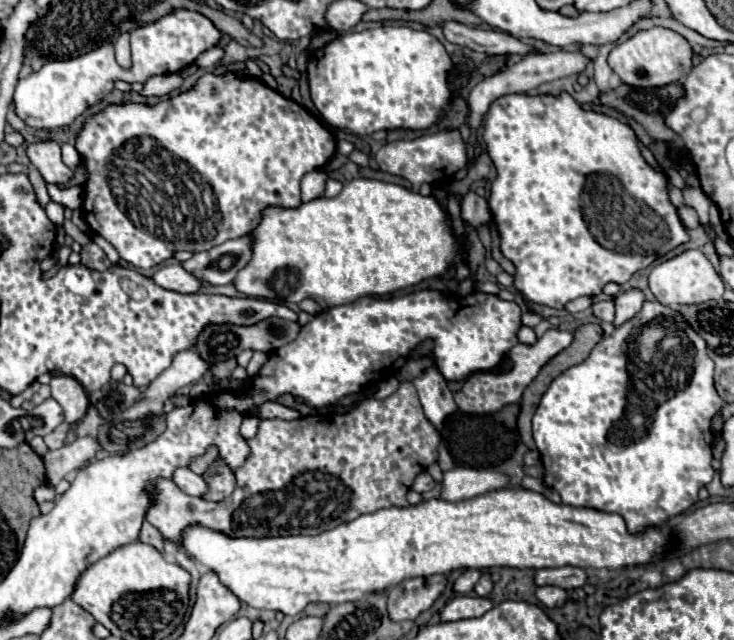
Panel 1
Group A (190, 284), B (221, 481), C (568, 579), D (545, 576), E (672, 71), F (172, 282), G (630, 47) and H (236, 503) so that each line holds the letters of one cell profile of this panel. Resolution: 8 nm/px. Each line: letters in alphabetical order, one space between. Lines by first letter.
A F
B
C D
E G
H

